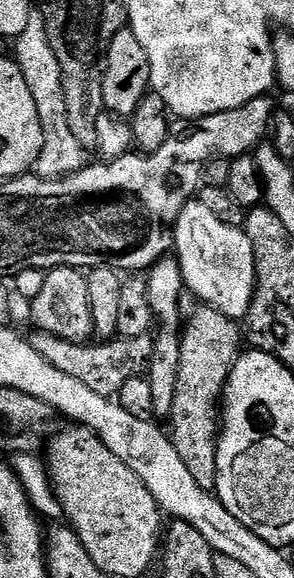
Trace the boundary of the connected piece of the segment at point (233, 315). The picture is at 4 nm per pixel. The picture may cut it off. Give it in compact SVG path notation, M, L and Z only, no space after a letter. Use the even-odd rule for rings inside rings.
M198 202L187 204L175 223L173 252L188 293L236 322L246 321L255 298L255 251L243 228L225 226Z

